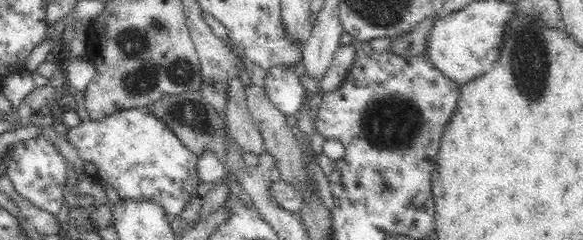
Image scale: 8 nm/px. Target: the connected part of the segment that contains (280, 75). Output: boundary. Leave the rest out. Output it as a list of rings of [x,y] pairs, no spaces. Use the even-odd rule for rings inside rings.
[[[283,66],[266,71],[263,89],[271,104],[286,116],[297,115],[306,95],[299,77]]]

